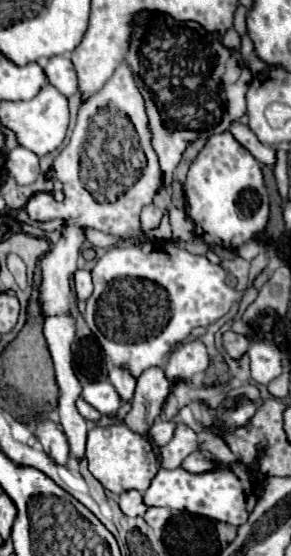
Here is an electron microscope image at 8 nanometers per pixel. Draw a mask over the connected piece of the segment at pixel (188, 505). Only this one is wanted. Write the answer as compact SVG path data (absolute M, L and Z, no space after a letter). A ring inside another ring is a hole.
M238 461L230 465L216 463L216 467L206 473L190 473L182 467L176 467L176 469L160 467L150 487L144 493L144 501L150 507L172 507L178 511L198 513L210 519L226 521L230 525L244 525L254 505L258 503L260 483L262 483L262 475L258 467L252 469Z

